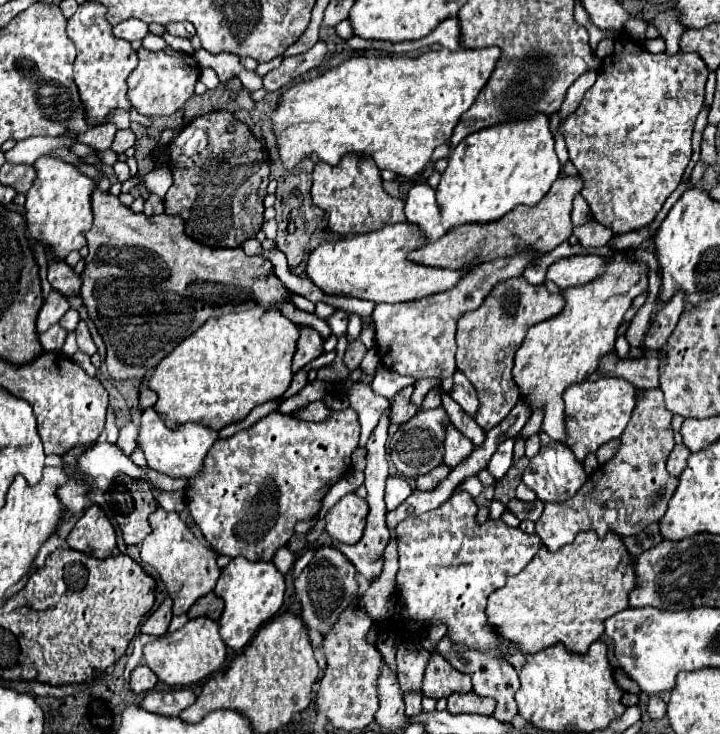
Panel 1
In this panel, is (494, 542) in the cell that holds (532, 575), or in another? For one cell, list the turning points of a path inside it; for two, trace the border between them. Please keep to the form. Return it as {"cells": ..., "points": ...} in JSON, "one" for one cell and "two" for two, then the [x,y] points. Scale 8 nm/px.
{"cells":"two","points":[[513,651],[512,642],[503,638],[499,631],[488,621],[486,613],[488,597],[495,590],[502,588],[511,576],[519,575],[544,545]]}

